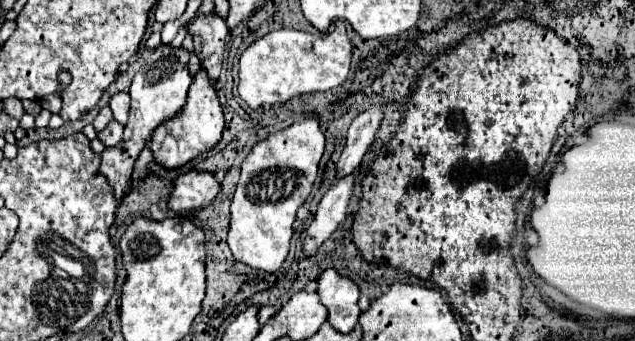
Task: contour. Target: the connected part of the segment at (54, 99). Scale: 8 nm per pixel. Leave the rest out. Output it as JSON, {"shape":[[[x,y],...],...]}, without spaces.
{"shape":[[[59,93],[47,95],[45,99],[41,99],[41,107],[43,109],[49,109],[51,113],[59,113],[61,111],[61,95]]]}

